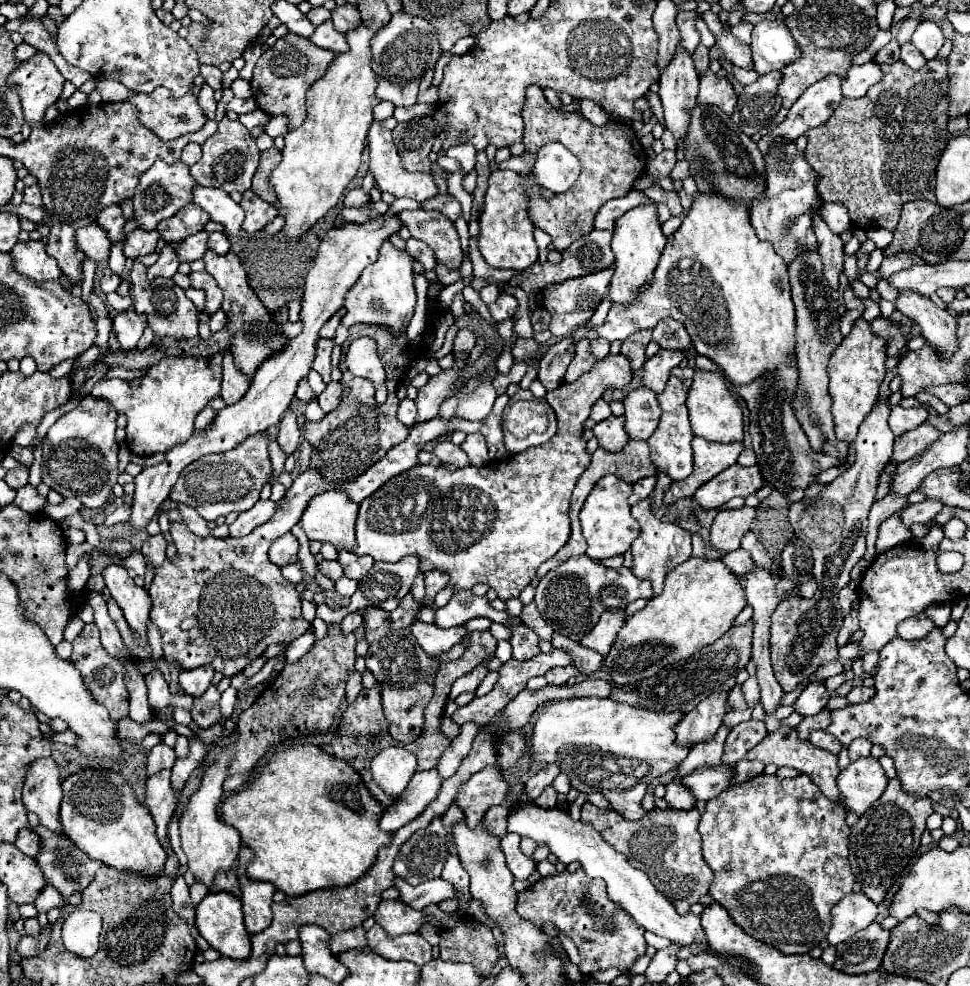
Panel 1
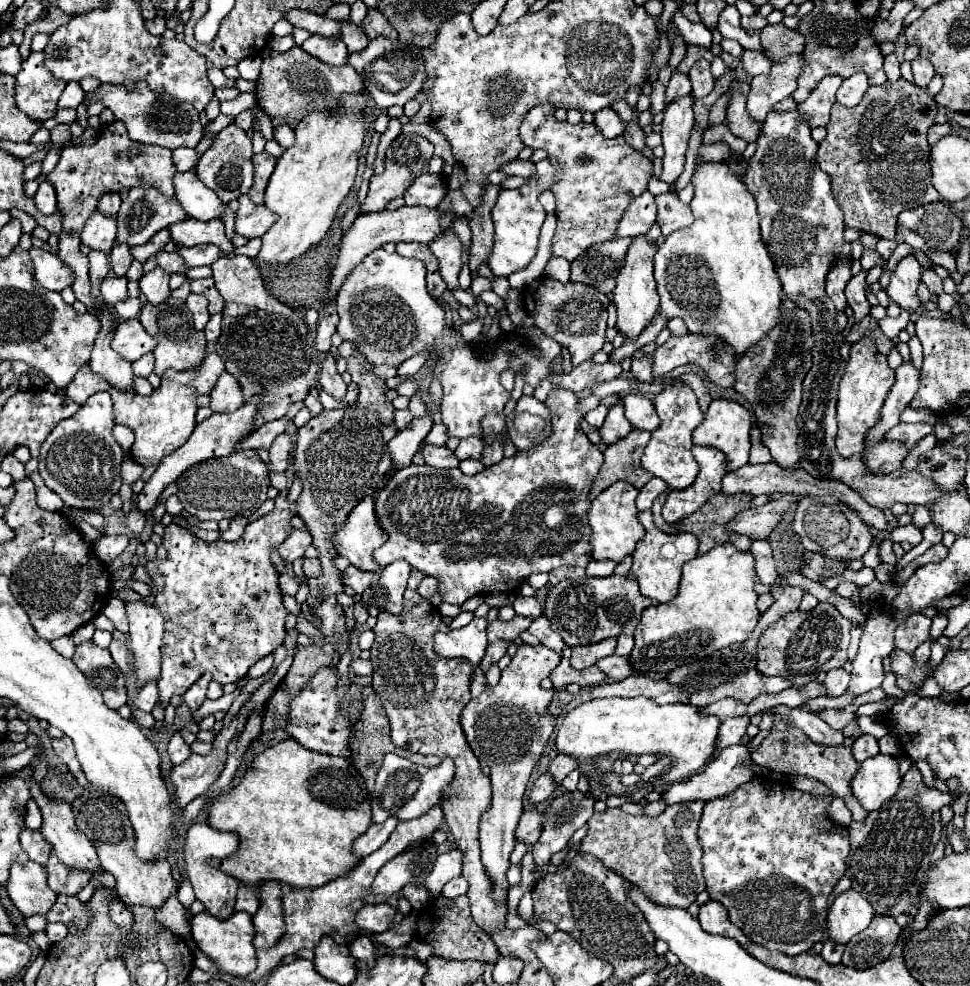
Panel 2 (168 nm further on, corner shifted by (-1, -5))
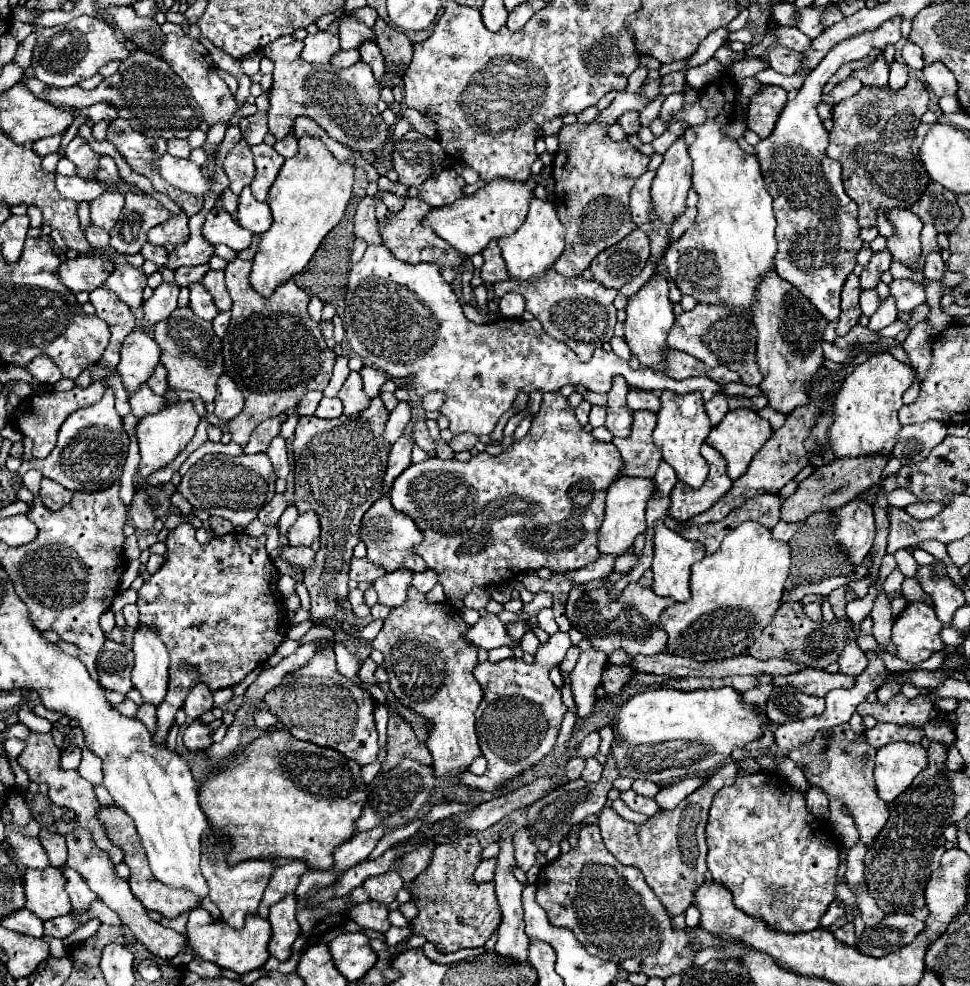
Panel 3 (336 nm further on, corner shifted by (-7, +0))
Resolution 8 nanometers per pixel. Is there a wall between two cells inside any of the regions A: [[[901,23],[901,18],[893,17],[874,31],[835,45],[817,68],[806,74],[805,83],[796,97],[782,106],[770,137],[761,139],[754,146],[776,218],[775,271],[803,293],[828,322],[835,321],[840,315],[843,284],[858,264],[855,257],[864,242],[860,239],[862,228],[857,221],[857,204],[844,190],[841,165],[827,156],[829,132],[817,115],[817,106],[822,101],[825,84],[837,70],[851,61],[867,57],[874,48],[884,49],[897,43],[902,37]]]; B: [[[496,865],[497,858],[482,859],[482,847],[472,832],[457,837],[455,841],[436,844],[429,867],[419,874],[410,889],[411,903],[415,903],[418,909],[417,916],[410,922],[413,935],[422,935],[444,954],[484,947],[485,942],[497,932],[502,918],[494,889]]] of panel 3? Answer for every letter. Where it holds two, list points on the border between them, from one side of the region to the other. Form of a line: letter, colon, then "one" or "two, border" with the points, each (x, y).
A: one
B: two, border (482, 859), (474, 871), (473, 879), (475, 881), (493, 882)

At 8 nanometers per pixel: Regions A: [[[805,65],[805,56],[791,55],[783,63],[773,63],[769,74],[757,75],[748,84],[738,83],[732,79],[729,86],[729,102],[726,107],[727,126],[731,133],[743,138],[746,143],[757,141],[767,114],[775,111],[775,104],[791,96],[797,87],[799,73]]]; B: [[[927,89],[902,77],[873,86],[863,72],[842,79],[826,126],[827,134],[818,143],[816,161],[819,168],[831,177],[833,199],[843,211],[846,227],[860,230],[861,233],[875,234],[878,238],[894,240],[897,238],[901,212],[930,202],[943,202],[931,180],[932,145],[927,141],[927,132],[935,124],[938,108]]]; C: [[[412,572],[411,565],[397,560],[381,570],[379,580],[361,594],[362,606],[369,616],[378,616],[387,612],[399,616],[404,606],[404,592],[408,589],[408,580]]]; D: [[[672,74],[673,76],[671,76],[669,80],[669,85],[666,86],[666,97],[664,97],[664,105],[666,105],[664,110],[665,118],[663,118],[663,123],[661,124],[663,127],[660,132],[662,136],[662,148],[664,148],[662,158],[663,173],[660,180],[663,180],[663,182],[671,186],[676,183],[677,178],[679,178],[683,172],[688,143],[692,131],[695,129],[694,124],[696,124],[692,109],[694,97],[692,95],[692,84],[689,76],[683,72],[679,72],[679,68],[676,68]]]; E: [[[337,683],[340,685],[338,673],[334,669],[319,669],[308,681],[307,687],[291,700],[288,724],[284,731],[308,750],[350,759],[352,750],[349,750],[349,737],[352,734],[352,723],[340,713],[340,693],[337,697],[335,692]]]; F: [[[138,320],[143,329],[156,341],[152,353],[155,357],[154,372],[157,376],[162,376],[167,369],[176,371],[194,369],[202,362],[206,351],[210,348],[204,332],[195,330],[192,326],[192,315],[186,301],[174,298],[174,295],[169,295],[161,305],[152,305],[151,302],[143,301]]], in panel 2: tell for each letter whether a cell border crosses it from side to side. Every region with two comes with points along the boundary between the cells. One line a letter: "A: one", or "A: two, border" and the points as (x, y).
A: two, border (750, 85), (746, 95), (745, 108), (748, 115), (761, 124)
B: two, border (869, 84), (862, 98), (855, 105), (847, 106), (836, 101)
C: one
D: two, border (691, 93), (677, 96), (666, 105)
E: one
F: one

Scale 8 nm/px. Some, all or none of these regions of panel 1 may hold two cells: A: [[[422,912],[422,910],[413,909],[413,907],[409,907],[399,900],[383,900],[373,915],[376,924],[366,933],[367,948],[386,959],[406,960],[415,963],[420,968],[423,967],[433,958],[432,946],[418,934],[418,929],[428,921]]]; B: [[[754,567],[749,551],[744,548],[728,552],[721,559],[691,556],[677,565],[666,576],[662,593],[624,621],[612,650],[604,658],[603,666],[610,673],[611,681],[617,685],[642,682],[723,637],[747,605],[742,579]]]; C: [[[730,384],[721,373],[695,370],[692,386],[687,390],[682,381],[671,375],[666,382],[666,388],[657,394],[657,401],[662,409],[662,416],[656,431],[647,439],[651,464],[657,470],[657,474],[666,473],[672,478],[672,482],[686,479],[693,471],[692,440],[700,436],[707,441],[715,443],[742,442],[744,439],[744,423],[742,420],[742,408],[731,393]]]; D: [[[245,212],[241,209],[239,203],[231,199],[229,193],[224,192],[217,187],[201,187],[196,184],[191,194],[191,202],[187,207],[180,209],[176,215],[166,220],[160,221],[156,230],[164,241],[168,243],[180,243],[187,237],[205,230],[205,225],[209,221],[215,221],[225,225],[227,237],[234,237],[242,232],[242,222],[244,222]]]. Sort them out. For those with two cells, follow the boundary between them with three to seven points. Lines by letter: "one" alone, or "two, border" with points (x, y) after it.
A: two, border (376, 924), (394, 936), (404, 933), (417, 934)
B: two, border (722, 558), (721, 560), (742, 578)
C: two, border (687, 390), (685, 404), (691, 432), (695, 435)
D: two, border (191, 202), (197, 204), (211, 220)

